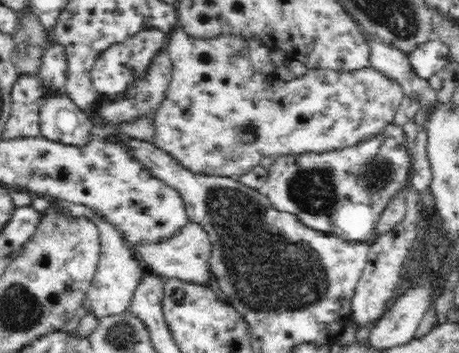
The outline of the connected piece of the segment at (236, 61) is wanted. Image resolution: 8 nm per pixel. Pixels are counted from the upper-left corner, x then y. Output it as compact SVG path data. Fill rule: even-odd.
M177 23L166 37L165 48L172 61L172 77L165 99L163 99L161 107L153 117L153 125L155 126L155 140L153 140L153 143L155 146L162 147L169 154L173 154L183 166L194 172L222 176L241 176L251 170L254 165L259 164L265 155L276 157L311 150L313 152L331 151L355 145L363 140L372 141L381 133L384 127L392 123L396 109L399 107L399 102L404 98L399 82L387 77L371 65L355 71L307 70L304 75L291 81L280 80L274 74L261 74L255 71L249 59L247 37L231 34L230 32L207 36L206 38L197 37L187 34L183 26Z

